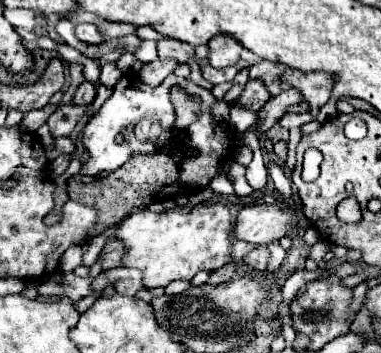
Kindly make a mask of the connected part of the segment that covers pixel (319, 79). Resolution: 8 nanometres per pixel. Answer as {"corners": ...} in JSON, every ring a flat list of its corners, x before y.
{"corners":[[282,69,280,77,284,79,284,83,288,83,290,87,298,89,304,95,314,117,318,115,320,107,330,99,330,91,334,85,334,79,330,73,322,73,322,71,302,73,296,69]]}

